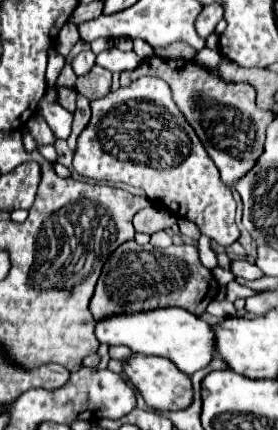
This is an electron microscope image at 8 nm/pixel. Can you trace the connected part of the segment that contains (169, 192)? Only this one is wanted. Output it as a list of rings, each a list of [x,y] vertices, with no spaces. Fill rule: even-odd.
[[[141,77],[125,89],[119,87],[91,101],[91,111],[91,121],[77,141],[73,159],[77,173],[143,189],[151,201],[165,205],[177,217],[187,217],[199,227],[201,235],[211,237],[219,245],[231,245],[239,239],[231,189],[221,183],[213,159],[175,107],[169,85],[163,79]]]

